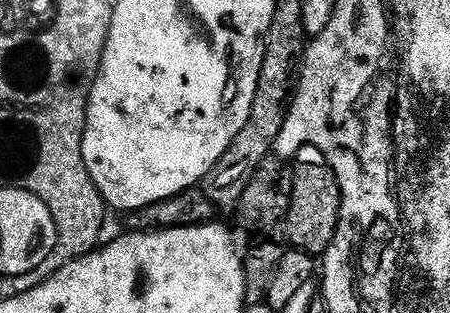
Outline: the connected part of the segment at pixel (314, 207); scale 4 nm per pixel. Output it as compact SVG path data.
M305 145L297 153L295 164L292 166L293 190L289 200L289 214L285 216L283 230L289 236L289 245L310 255L324 255L329 249L331 239L337 230L339 215L341 214L341 188L335 179L335 171L323 159L323 151L314 145Z

